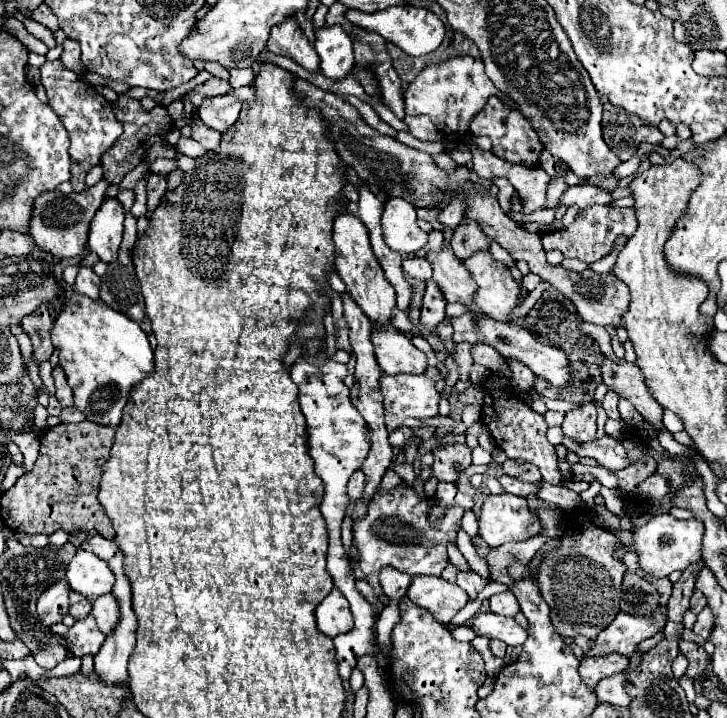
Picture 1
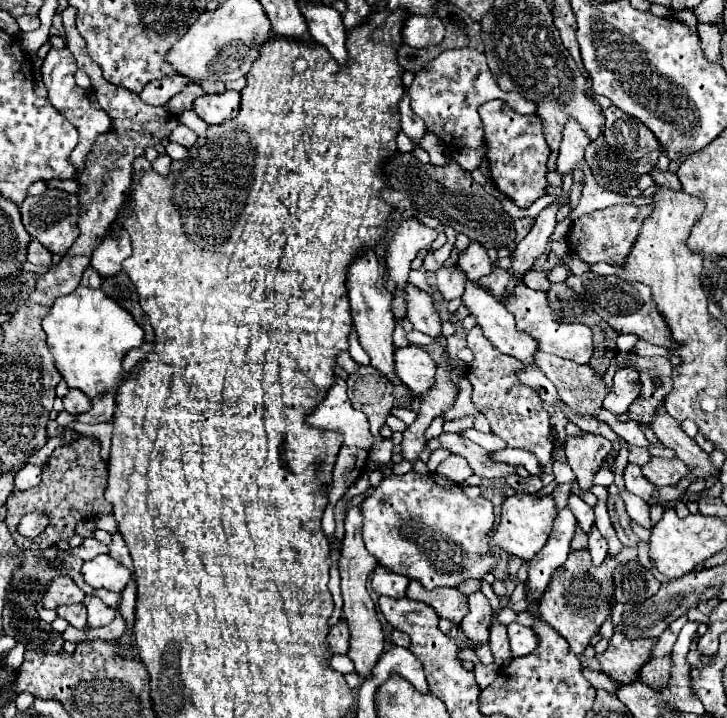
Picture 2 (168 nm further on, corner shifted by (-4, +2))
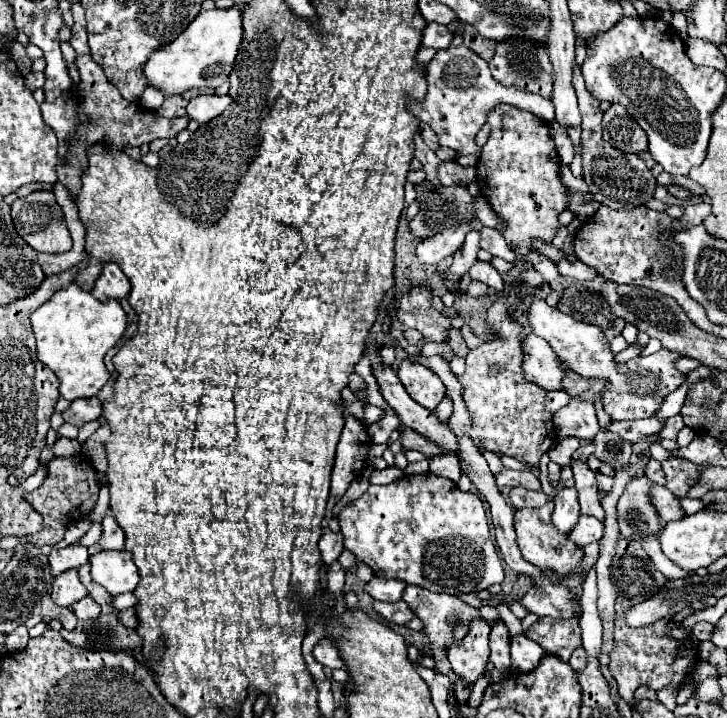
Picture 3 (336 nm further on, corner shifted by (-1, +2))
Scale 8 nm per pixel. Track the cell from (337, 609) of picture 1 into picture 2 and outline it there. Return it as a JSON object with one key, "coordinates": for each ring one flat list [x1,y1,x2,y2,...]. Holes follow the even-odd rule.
{"coordinates":[[340,619,328,633,326,643,334,655,346,655,348,653,348,635,350,633,348,633,346,625,348,623,344,623,344,619]]}

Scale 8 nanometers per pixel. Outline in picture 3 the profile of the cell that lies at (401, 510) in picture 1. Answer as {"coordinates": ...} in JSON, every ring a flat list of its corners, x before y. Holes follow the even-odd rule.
{"coordinates":[[433,473,403,475,389,485,369,485,363,497,343,507,339,513,339,525,345,539,345,549,353,551,357,561,369,565,377,577,401,579,409,585,449,595,455,595,457,591,481,591,493,583,501,583,505,577,491,541,483,501,473,493,459,491,453,481]]}

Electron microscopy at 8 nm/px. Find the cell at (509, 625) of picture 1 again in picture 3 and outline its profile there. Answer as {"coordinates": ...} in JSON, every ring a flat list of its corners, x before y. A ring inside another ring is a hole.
{"coordinates":[[525,633,511,637,511,659,513,659,513,673,527,673,539,665,543,657,543,649,539,643,529,641]]}

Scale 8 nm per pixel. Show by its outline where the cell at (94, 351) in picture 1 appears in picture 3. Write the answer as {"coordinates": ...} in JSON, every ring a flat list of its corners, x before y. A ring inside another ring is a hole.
{"coordinates":[[71,283,31,313,31,325,37,339,37,359,57,375,61,383,59,393,67,401,73,401,97,395,97,391,107,383,109,373,103,357,123,337,127,315,119,301,109,299,109,303,101,303,93,293]]}

